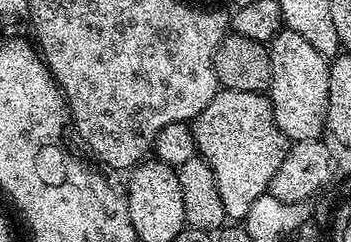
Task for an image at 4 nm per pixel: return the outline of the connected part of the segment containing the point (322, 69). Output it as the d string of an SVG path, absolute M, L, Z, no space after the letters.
M278 31L269 44L271 53L271 90L273 117L281 133L291 143L319 139L327 126L329 105L329 59L317 53L301 33Z

